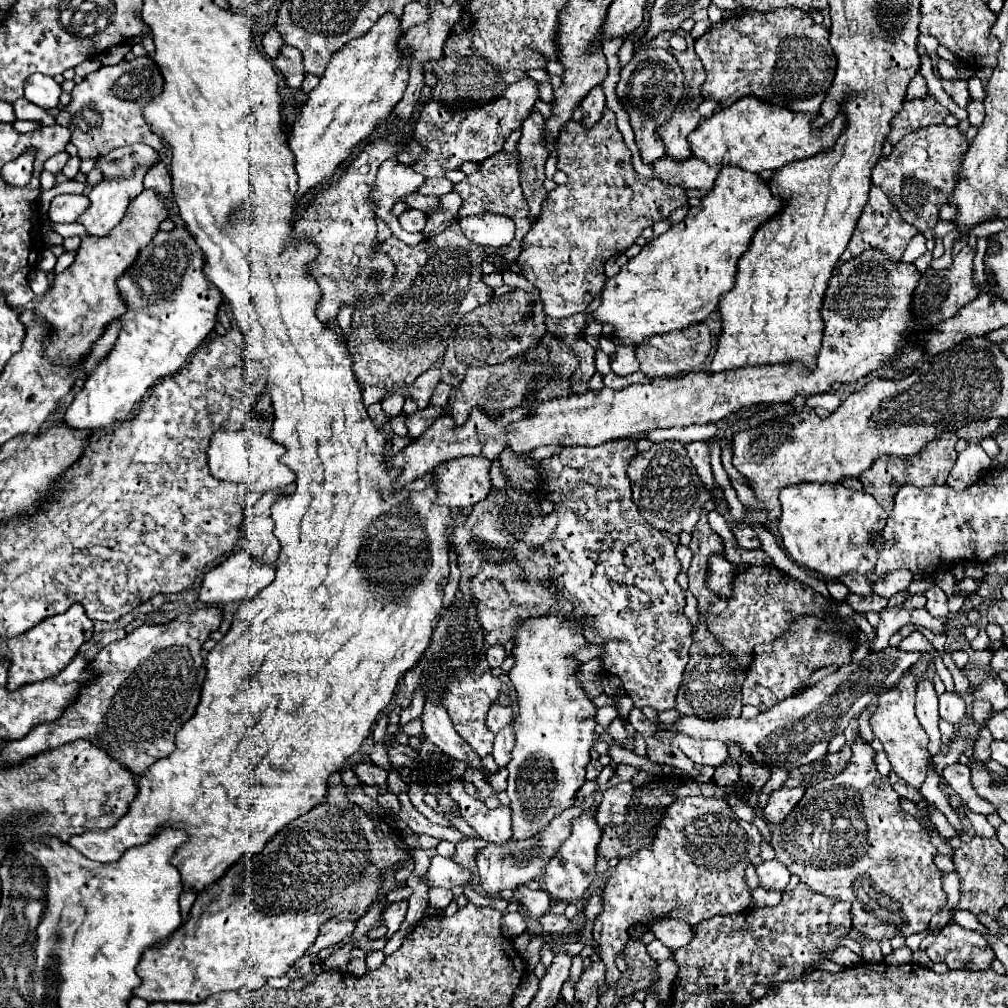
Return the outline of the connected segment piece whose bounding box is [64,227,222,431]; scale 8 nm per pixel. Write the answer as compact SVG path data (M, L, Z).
M174 227L172 231L158 231L154 235L154 241L150 241L150 245L140 249L136 261L116 281L120 299L126 305L126 313L120 317L122 319L120 335L114 343L114 349L110 349L110 353L96 365L96 369L92 369L92 373L86 377L84 387L76 393L64 417L66 425L72 425L74 429L84 427L98 431L102 427L126 421L132 415L136 403L142 401L142 397L150 387L154 387L154 383L178 371L186 363L188 355L214 329L218 309L222 305L220 291L212 287L203 269L204 253L194 241L194 235L186 231L186 227Z

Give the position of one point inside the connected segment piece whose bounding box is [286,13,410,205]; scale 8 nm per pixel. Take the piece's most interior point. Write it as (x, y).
(362, 83)

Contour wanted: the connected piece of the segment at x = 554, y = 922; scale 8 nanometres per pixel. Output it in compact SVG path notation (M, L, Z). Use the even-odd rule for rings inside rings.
M546 913L544 917L540 917L538 923L542 931L548 935L560 935L570 925L570 921L564 915L552 915L552 913Z

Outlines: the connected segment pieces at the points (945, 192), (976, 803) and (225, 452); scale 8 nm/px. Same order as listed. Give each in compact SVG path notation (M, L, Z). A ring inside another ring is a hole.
M928 125L924 129L916 129L902 137L900 143L894 145L888 157L882 157L872 169L872 183L878 185L886 197L890 197L892 205L898 209L902 219L914 225L918 231L934 229L938 223L938 211L948 203L948 197L956 185L958 171L962 165L960 155L966 153L968 141L966 135L956 127L948 125Z
M960 763L946 767L946 769L942 771L942 777L944 777L946 783L962 797L962 801L968 805L968 809L972 809L974 813L990 815L990 813L996 811L996 807L994 807L992 803L988 803L988 801L984 801L984 799L980 799L980 797L976 795L976 791L974 791L972 785L970 785L970 779L968 779L970 773L968 773L968 769L962 767Z
M218 429L214 433L214 437L210 439L210 447L206 451L206 459L208 459L208 467L210 467L210 475L218 481L226 481L226 483L244 483L248 485L250 493L268 493L268 491L276 491L286 487L288 483L294 481L294 471L288 469L280 459L286 453L286 449L282 449L282 445L274 443L270 437L264 435L256 435L252 431L224 431Z

